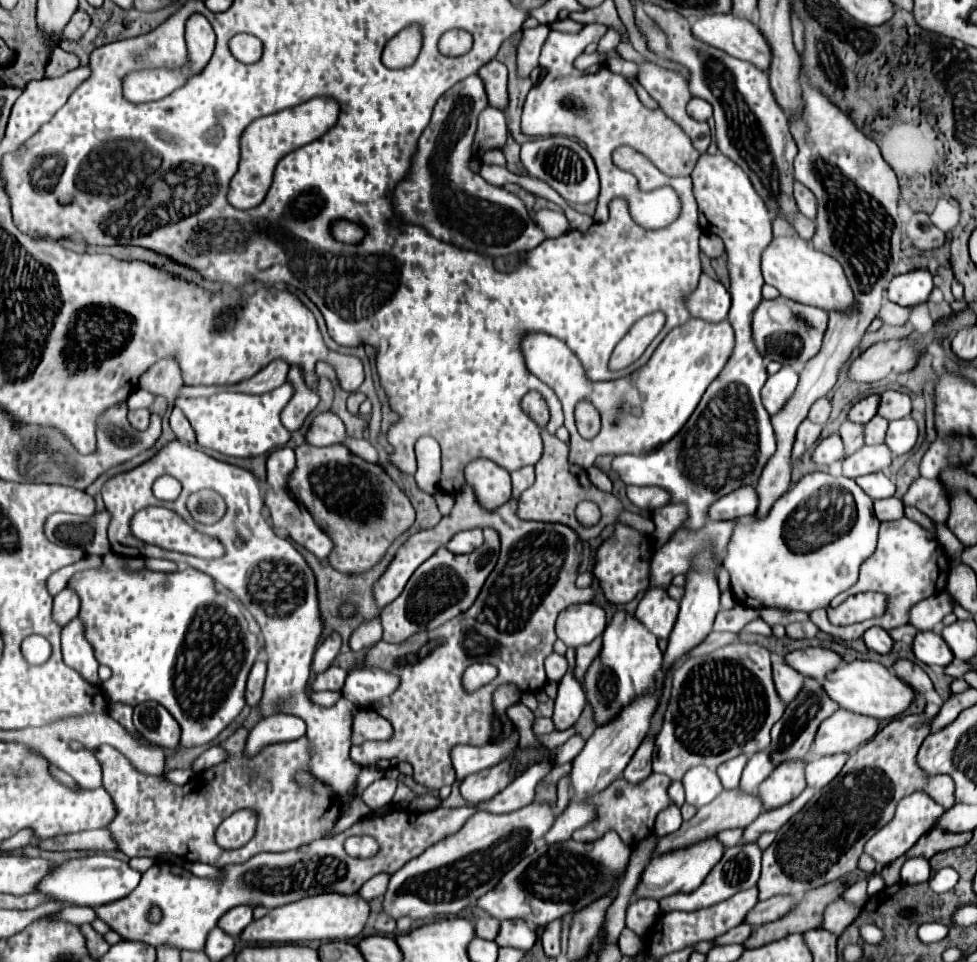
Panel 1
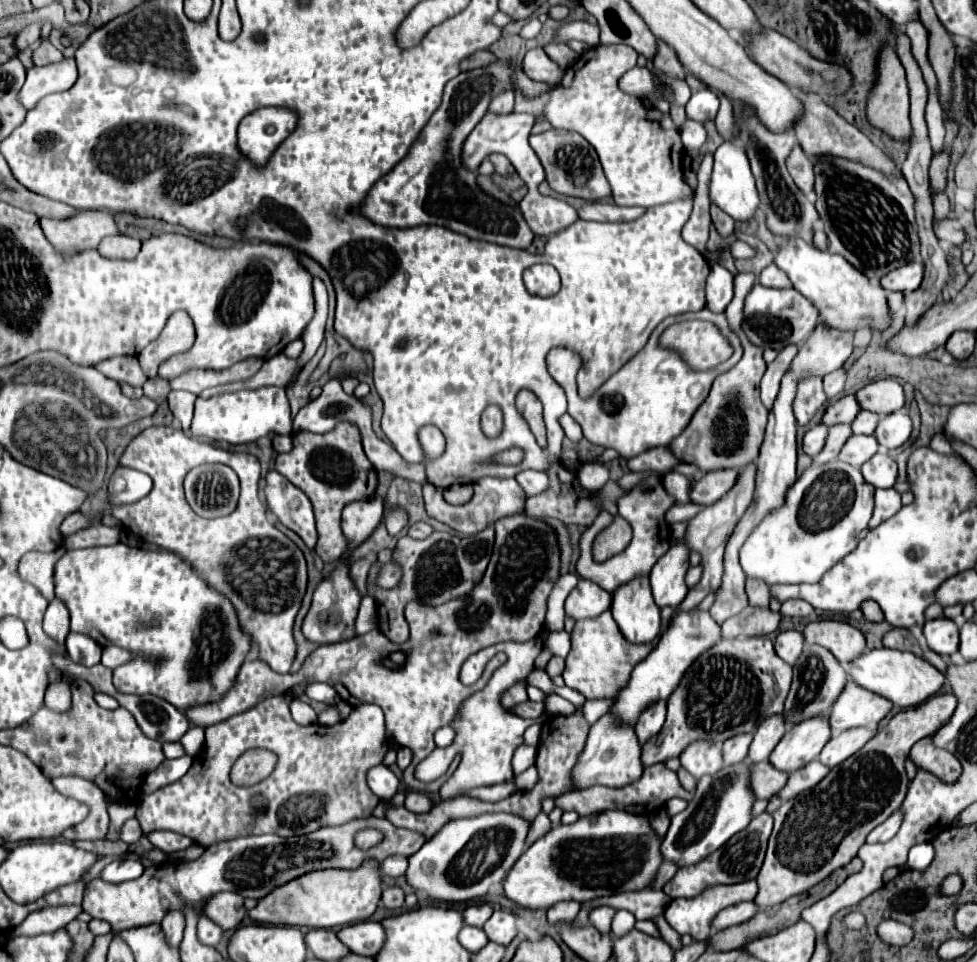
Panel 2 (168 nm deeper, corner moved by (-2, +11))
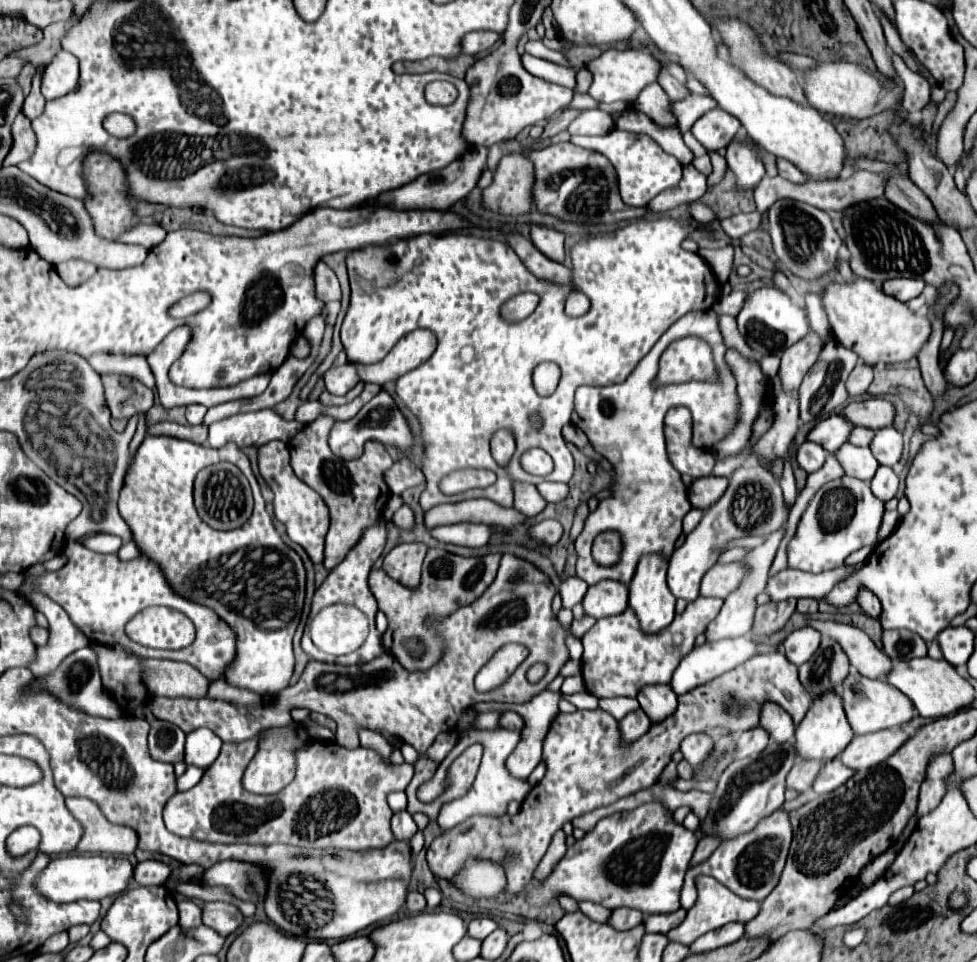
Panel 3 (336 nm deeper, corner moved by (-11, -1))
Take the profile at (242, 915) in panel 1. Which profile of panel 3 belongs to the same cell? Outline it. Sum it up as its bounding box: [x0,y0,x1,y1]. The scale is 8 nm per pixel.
[203,902,243,936]

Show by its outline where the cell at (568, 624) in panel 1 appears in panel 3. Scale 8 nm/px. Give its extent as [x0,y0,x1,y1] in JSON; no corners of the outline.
[583,580,627,620]

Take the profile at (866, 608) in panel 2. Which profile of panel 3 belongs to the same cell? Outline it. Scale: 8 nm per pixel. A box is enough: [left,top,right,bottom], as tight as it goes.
[857,592,881,620]

